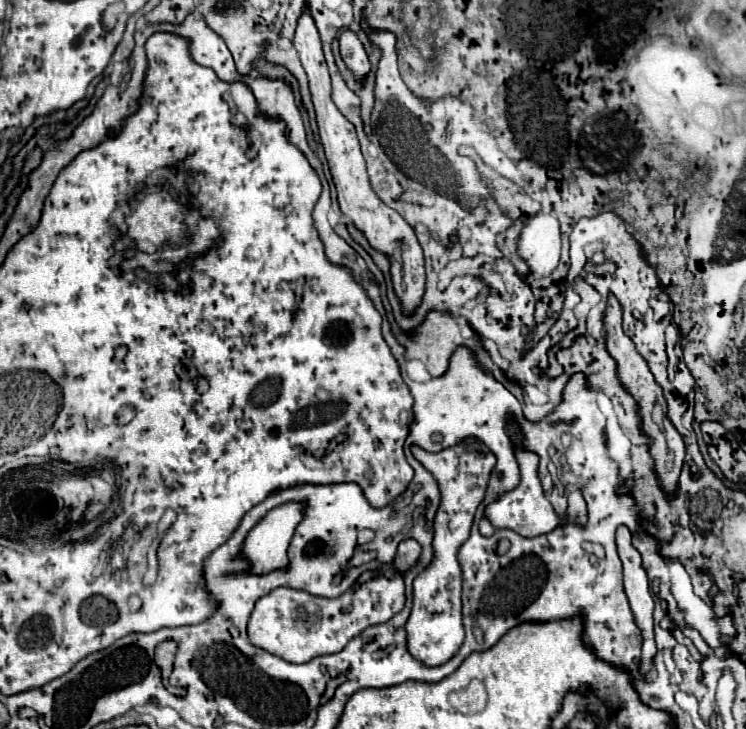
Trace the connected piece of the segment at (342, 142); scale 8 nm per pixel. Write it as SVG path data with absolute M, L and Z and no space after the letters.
M307 9L299 17L293 45L297 47L301 63L309 75L309 87L311 87L313 105L315 105L317 123L319 123L319 137L321 137L321 143L323 143L323 149L325 149L325 155L329 161L333 183L337 187L339 207L355 223L355 227L365 233L371 247L375 247L375 249L379 249L391 257L393 287L395 287L397 297L403 303L403 311L409 313L419 305L419 301L425 293L425 269L423 269L421 245L415 237L415 231L409 227L409 223L395 209L387 207L371 189L371 183L369 183L369 177L365 171L365 159L363 159L361 149L359 149L355 127L339 113L339 109L331 101L331 79L329 79L325 57L323 57L319 31L317 31L315 21L311 19Z

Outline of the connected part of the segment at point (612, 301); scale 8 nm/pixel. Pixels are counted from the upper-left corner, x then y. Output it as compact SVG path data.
M609 293L609 303L607 303L607 311L605 311L605 329L607 329L607 349L619 365L617 373L621 377L621 383L637 399L639 411L641 411L641 417L643 417L641 427L653 439L651 455L655 459L655 471L659 475L659 481L661 481L665 493L673 495L673 491L677 489L679 471L681 471L681 465L683 465L683 459L685 459L685 443L683 443L683 437L675 431L675 427L667 419L667 403L665 403L665 397L663 397L663 389L655 383L655 377L651 375L651 369L649 369L647 361L639 355L635 343L631 343L631 339L627 339L627 335L623 331L623 307L613 293Z

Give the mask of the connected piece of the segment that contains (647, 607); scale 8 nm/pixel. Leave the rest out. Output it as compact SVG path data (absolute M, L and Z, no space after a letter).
M621 525L617 529L617 549L619 557L623 561L623 581L625 581L625 593L631 603L631 611L635 615L637 625L643 631L643 659L641 659L641 673L651 671L651 659L657 653L655 641L653 641L653 607L655 599L649 589L649 577L641 563L641 553L631 543L631 531Z

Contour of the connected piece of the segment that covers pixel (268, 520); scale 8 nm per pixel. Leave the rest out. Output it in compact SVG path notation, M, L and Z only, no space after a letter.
M289 501L285 505L279 505L279 507L271 509L249 531L249 535L243 543L243 555L247 555L247 561L251 563L251 571L255 571L255 575L265 575L265 573L271 573L271 571L277 571L277 569L287 569L287 565L289 565L287 549L289 549L293 533L297 529L297 525L301 523L303 515L305 515L305 503Z

